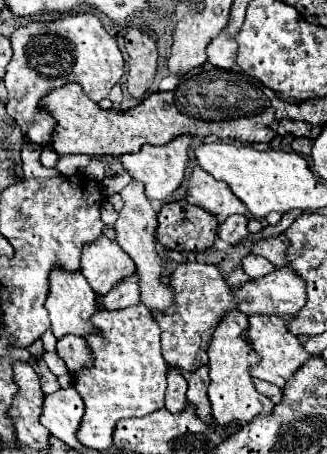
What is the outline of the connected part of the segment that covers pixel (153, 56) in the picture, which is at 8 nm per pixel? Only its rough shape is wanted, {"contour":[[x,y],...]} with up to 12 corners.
{"contour":[[123,28],[127,50],[127,88],[147,94],[157,46],[139,28]]}

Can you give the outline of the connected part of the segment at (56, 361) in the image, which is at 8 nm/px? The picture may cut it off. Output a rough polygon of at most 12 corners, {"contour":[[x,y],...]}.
{"contour":[[45,354],[49,370],[55,376],[67,374],[67,366],[59,356]]}

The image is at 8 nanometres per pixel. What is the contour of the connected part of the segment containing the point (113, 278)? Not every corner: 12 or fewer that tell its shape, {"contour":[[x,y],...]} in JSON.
{"contour":[[107,236],[83,246],[81,272],[103,296],[135,262]]}

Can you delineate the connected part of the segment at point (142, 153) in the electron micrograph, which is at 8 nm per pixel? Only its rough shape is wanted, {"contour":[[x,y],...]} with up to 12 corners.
{"contour":[[191,136],[143,144],[119,156],[145,184],[149,200],[167,200],[183,182]]}

